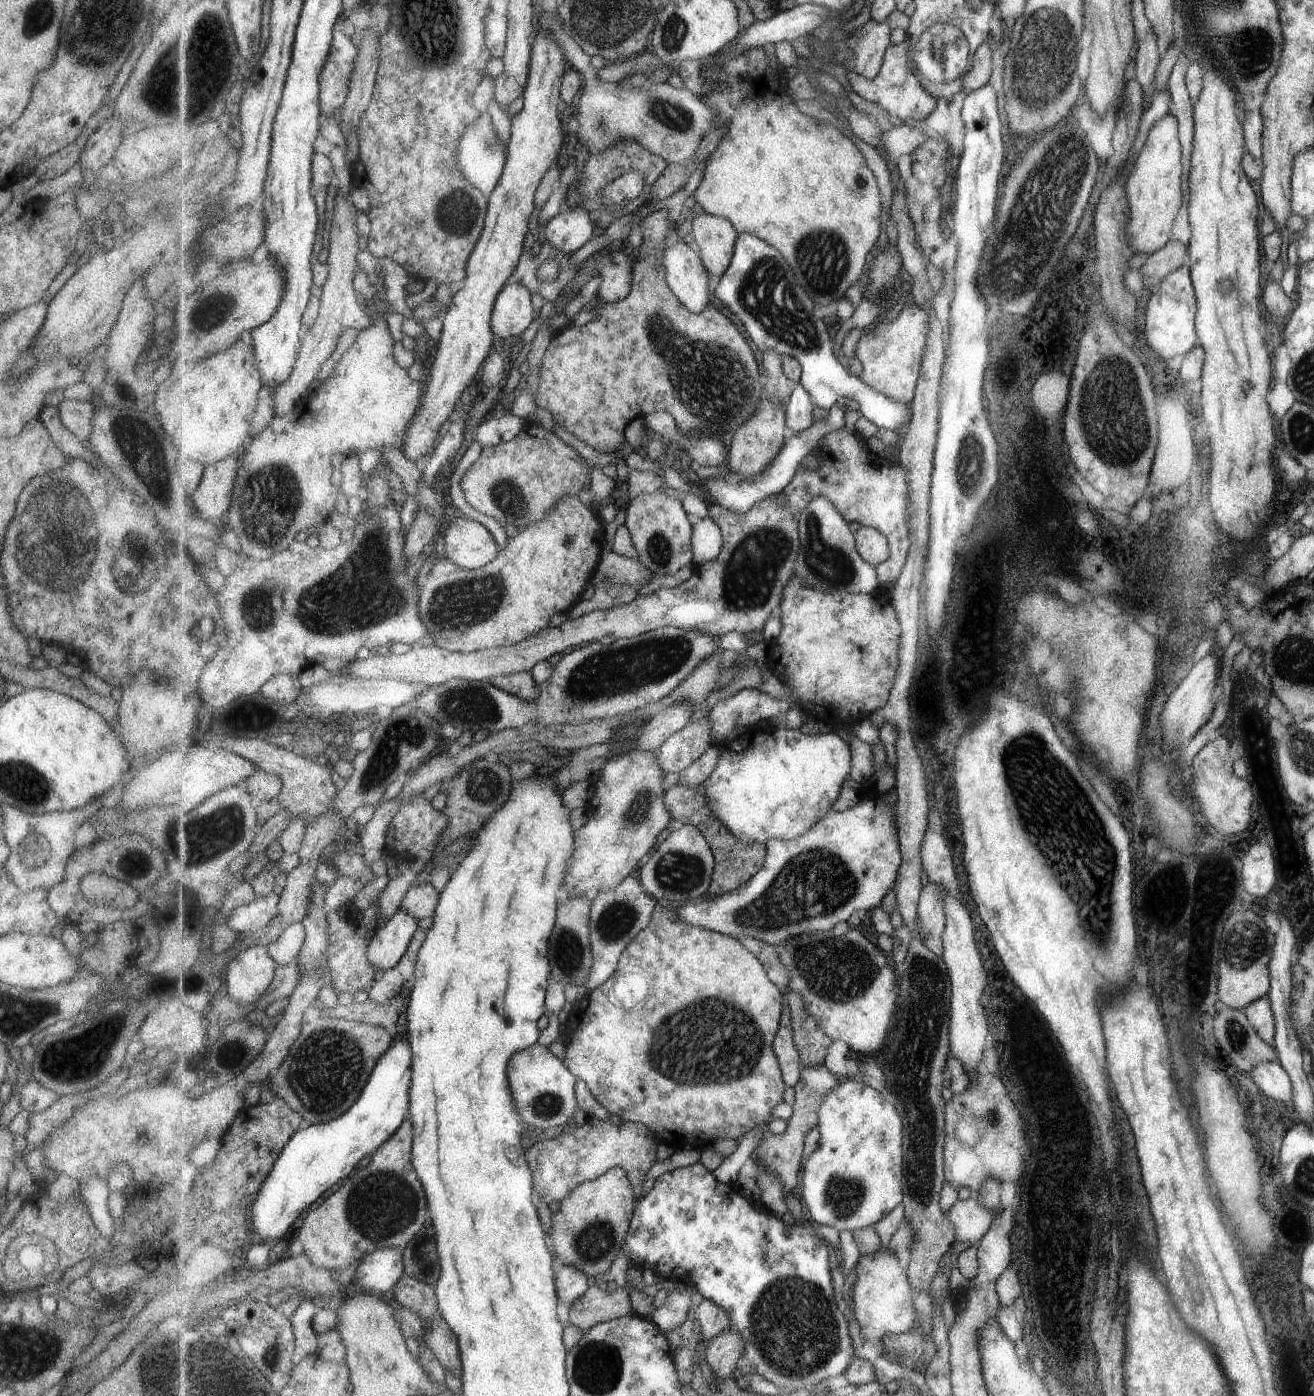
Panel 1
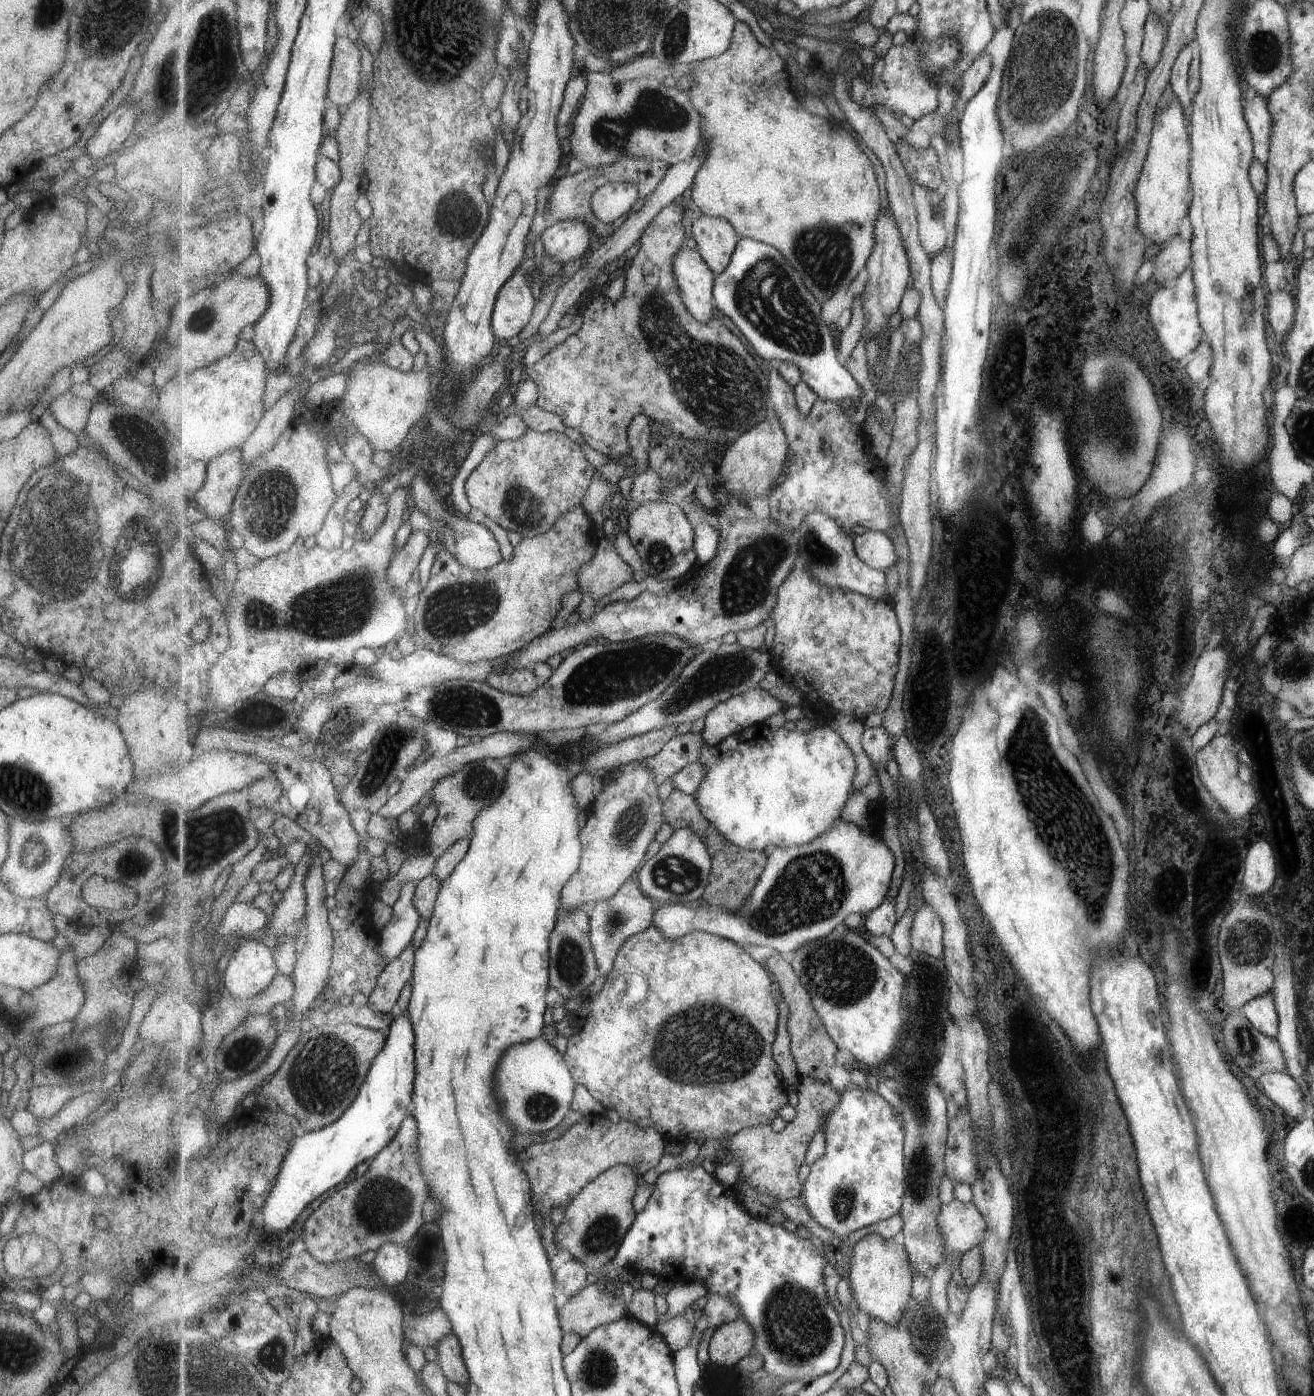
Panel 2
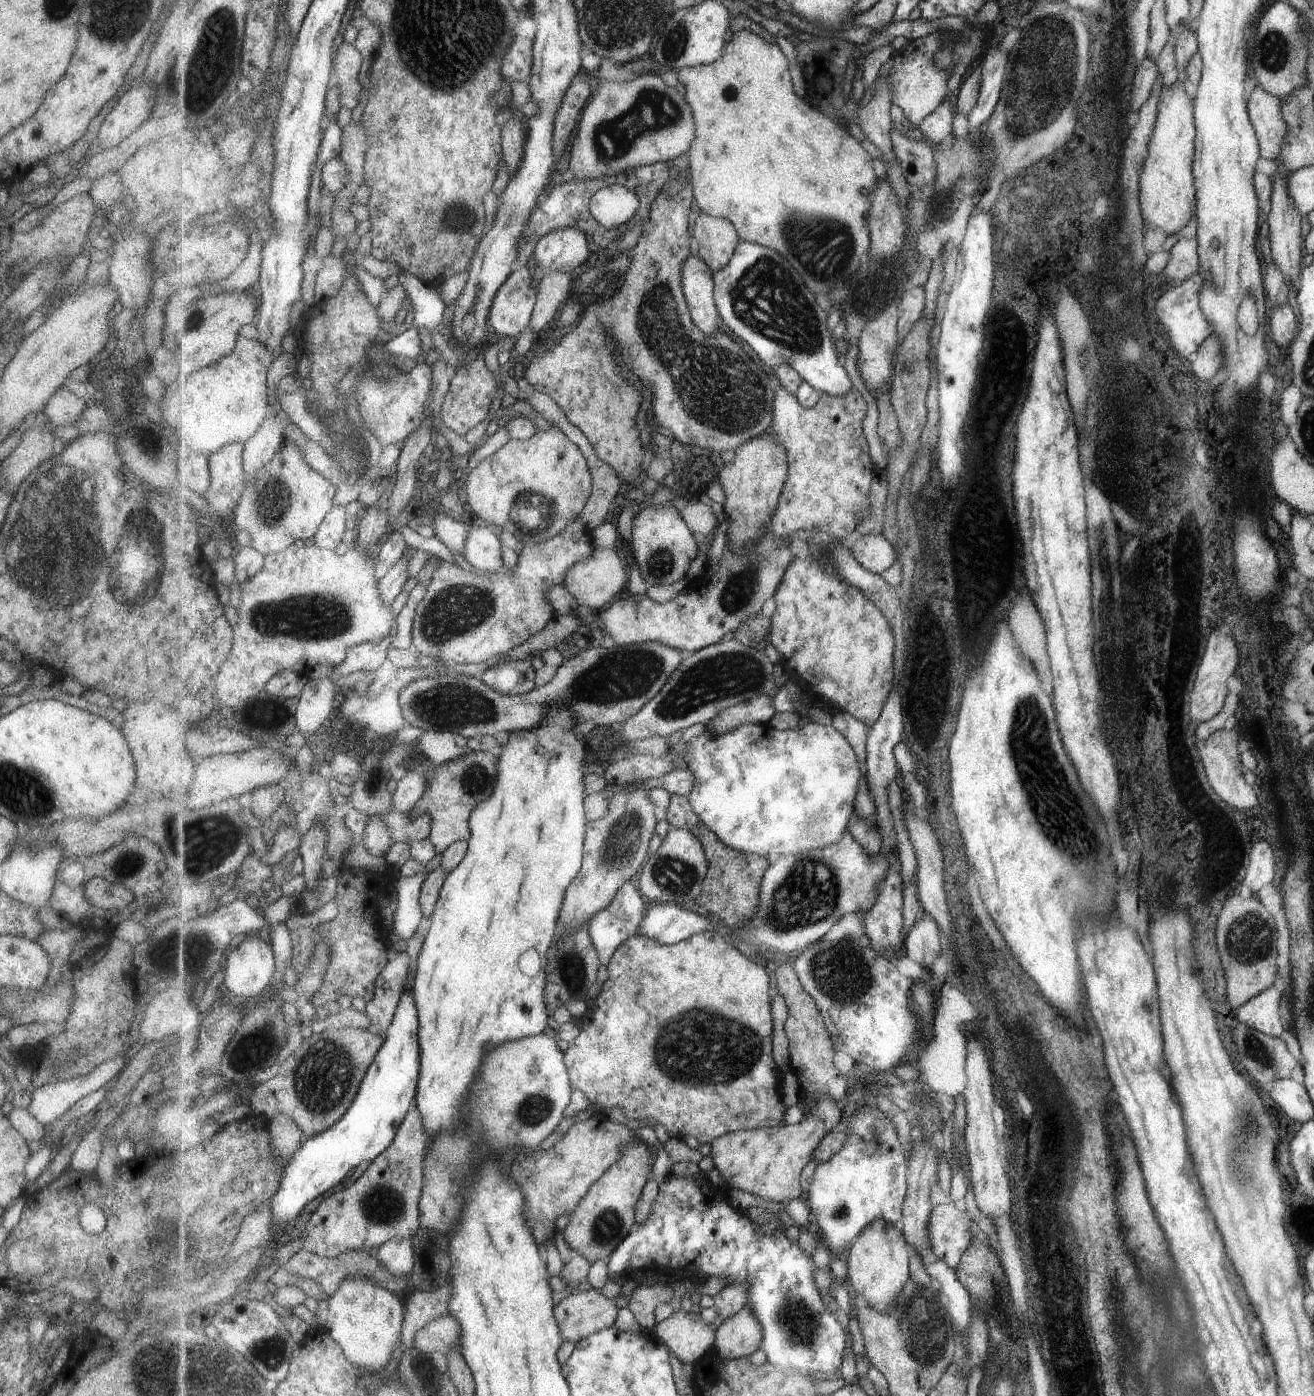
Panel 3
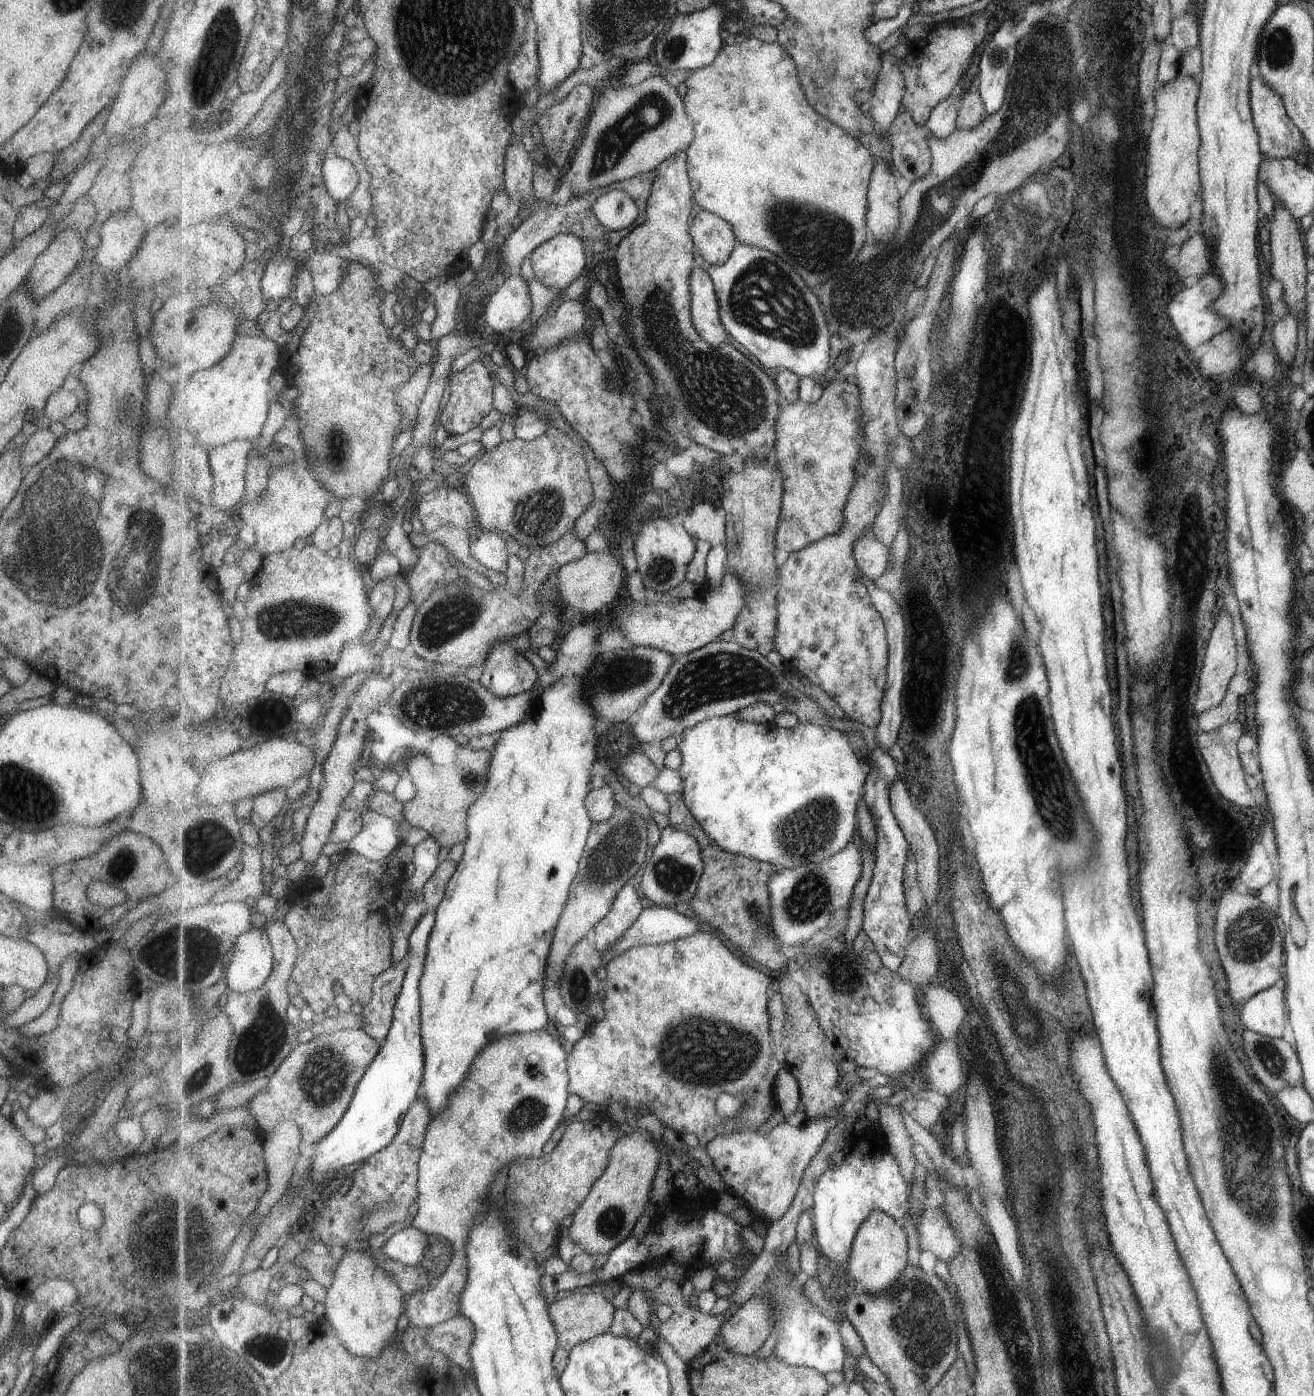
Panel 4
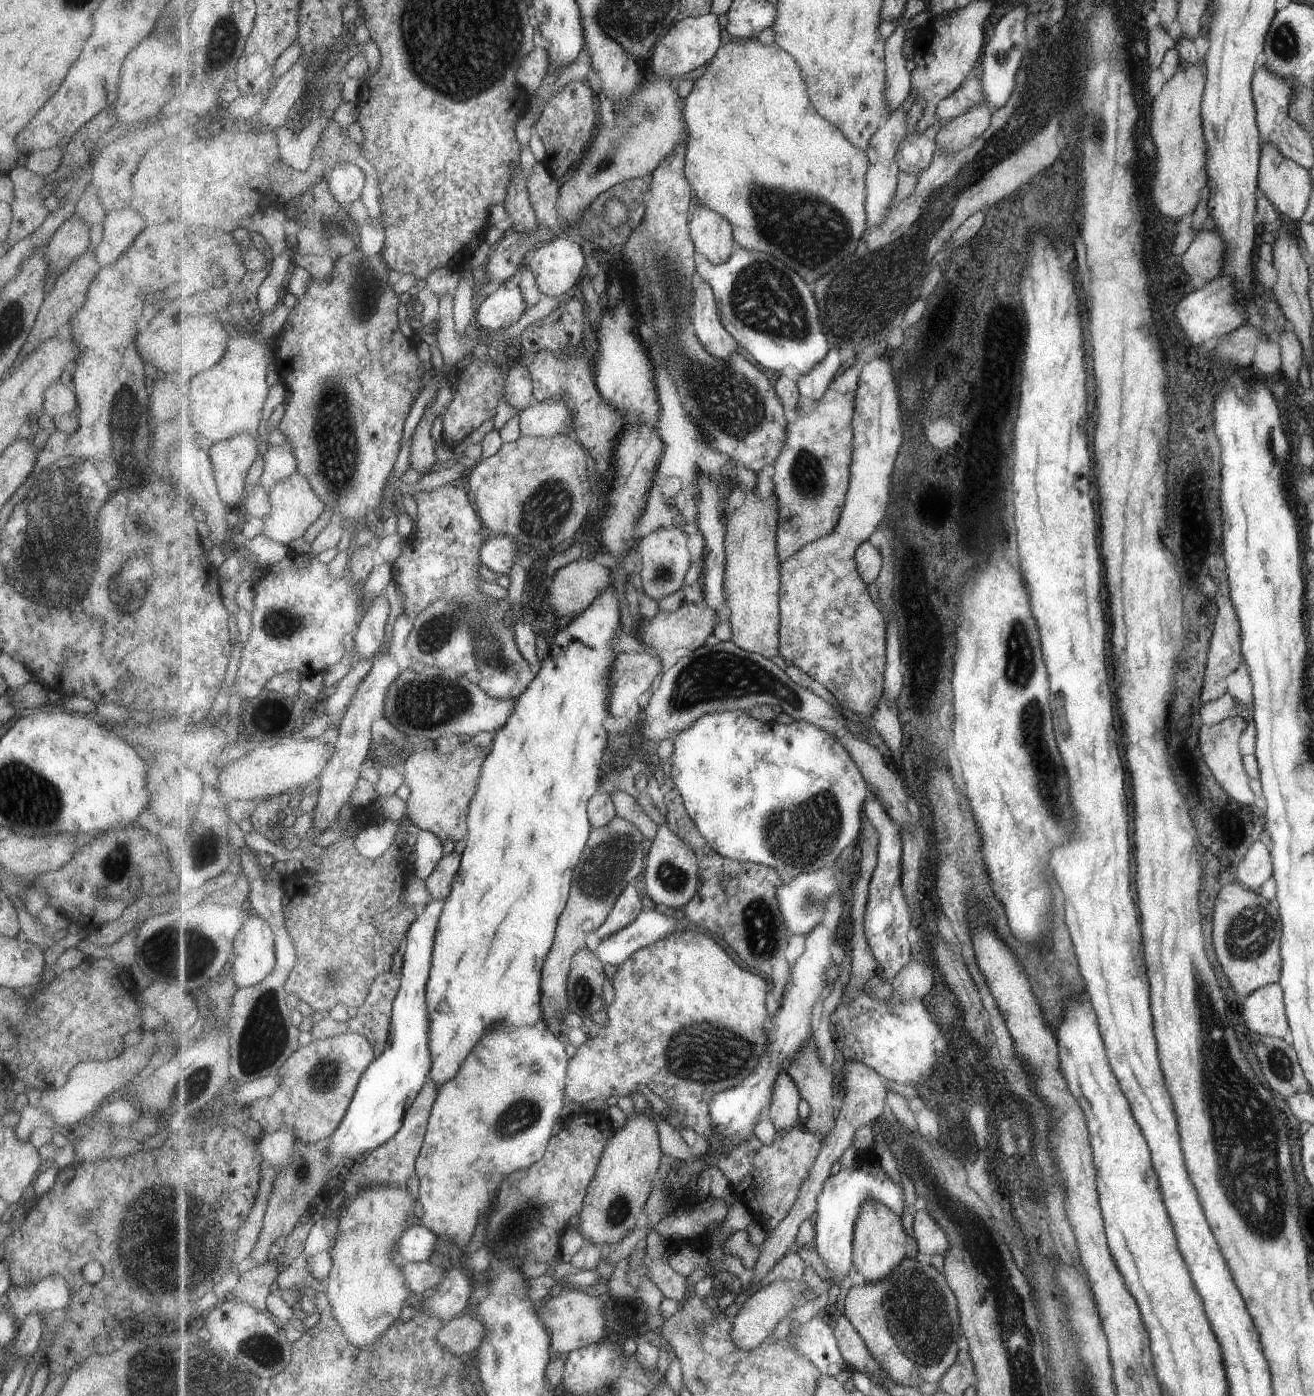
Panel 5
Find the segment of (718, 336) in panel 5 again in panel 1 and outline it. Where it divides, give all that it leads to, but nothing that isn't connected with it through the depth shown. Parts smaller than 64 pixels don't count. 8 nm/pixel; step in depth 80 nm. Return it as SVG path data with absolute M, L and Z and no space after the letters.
M668 241L663 252L668 283L690 311L703 313L709 302L709 271L692 241Z

